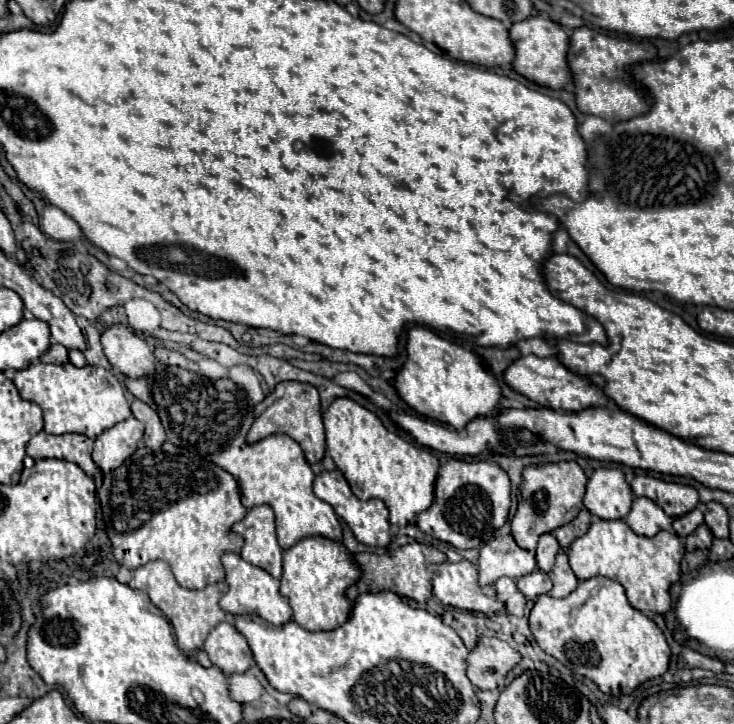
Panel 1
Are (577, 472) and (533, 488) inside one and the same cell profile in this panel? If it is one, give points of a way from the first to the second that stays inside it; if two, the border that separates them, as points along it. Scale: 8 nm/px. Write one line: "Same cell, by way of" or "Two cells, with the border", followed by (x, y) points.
Same cell, by way of (543, 473)

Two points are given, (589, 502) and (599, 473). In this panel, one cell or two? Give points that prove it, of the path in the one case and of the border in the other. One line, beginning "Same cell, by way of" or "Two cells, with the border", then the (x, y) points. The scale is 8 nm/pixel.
Same cell, by way of (591, 488)

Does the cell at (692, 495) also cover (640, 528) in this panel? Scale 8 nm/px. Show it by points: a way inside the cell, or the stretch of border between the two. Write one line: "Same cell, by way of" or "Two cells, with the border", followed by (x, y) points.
Two cells, with the border (635, 496), (645, 496), (650, 500), (654, 500), (673, 519)

